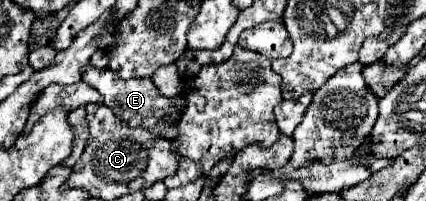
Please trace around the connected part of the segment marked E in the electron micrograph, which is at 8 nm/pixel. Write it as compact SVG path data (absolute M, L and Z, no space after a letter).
M90 64L86 66L82 80L86 80L90 86L94 86L102 96L104 96L104 104L118 116L122 118L128 126L136 128L142 126L146 130L152 132L154 138L162 136L162 132L168 128L168 122L164 122L164 116L170 108L170 98L164 98L158 94L154 82L150 78L136 78L136 80L122 80L118 78L114 72L110 72L108 68L98 70L92 68Z

